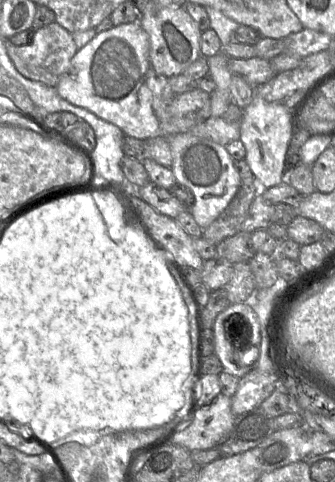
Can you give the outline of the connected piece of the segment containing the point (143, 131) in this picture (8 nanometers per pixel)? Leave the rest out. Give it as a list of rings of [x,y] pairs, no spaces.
[[[139,21],[113,26],[97,34],[73,56],[69,71],[56,89],[71,104],[85,108],[119,127],[126,136],[138,139],[160,134],[160,122],[152,108],[152,94],[146,83],[150,67],[149,36]]]

